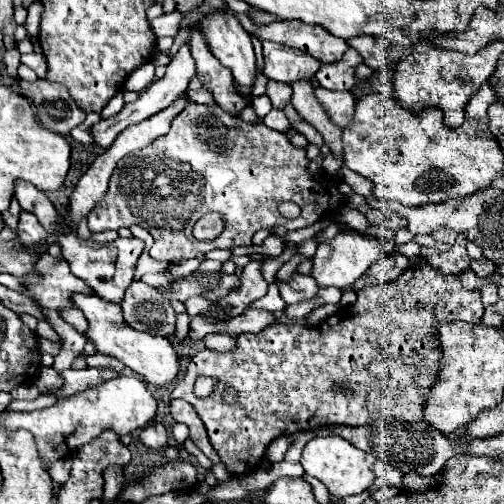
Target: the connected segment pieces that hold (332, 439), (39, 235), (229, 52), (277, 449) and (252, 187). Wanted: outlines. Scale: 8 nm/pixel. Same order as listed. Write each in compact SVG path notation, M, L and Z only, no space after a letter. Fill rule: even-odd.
M327 434L327 436L313 438L303 448L301 464L303 464L303 468L305 468L305 472L309 476L319 478L329 488L331 496L345 498L345 496L361 494L363 490L367 490L373 484L373 480L375 480L373 466L377 464L377 458L373 454L369 454L369 452L359 450L349 440L345 440L345 438L337 436L337 434Z
M25 210L21 212L21 218L19 218L17 236L19 236L21 244L25 244L25 246L35 246L35 244L41 244L47 240L45 228L37 222L37 216L33 216Z
M217 10L213 14L205 14L201 18L201 30L203 30L205 40L209 44L209 50L213 50L213 56L233 72L237 92L251 102L251 98L253 98L251 92L253 92L253 86L257 80L257 66L255 66L255 52L253 52L253 44L251 44L249 34L243 30L243 26L237 22L235 16L223 14L221 10Z
M288 435L277 437L271 442L268 447L266 457L271 463L281 462L287 452L287 448L290 447L292 439Z
M191 102L175 120L171 130L165 136L159 136L153 144L147 148L131 154L133 160L125 160L125 170L115 170L119 174L113 174L113 190L109 190L107 200L101 202L91 210L87 216L87 226L91 232L103 232L103 230L119 230L121 226L131 226L139 224L151 232L155 238L151 246L151 258L161 260L161 262L181 262L187 258L197 258L199 254L207 254L213 249L230 249L231 246L249 246L251 238L257 230L261 228L273 228L273 226L283 226L287 230L297 230L315 224L323 214L331 214L339 206L351 206L365 214L371 224L379 224L391 230L399 230L407 226L407 220L387 212L387 210L377 210L369 206L361 196L353 194L349 198L344 195L351 195L352 188L341 181L337 192L337 184L333 180L327 180L327 184L315 182L307 174L307 156L303 148L295 148L283 132L271 130L265 124L249 124L241 120L239 116L233 116L229 112L217 114L219 106L201 106ZM291 200L301 208L301 216L295 220L287 220L281 216L277 210L279 202ZM207 212L219 212L223 214L225 228L221 235L214 240L197 240L193 236L193 226L197 218L201 218Z

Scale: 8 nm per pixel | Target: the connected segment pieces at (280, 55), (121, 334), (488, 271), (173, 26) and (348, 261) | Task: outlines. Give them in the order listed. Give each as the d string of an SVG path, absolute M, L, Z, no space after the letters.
M263 40L263 74L275 82L293 84L301 78L313 78L319 70L319 62L299 50Z
M73 294L71 300L73 300L75 308L79 308L85 314L85 318L89 322L89 326L85 330L85 338L95 346L97 352L101 352L105 356L111 356L111 358L117 358L127 368L131 368L133 372L143 376L145 382L151 382L151 384L157 384L157 386L163 386L177 376L177 372L179 372L177 352L173 350L173 346L167 338L151 336L151 334L133 330L125 322L119 304L105 302L105 300L97 298L95 294Z
M479 258L471 262L471 270L479 276L479 278L489 278L491 274L497 274L497 264L489 262L487 258Z
M171 12L171 14L163 14L155 20L151 20L151 28L157 36L177 36L177 28L179 28L179 12Z
M339 230L337 236L333 236L331 240L319 244L315 258L313 258L313 278L317 280L317 284L321 288L325 286L337 286L337 288L351 288L367 268L371 268L379 258L383 256L381 252L381 240L377 238L369 238L369 236L361 236L355 230Z

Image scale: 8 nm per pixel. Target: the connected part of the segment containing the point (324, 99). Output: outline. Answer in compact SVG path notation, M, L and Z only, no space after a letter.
M319 86L315 96L325 106L331 120L337 126L347 126L353 120L353 106L355 106L353 92L349 92L349 90L325 90Z

